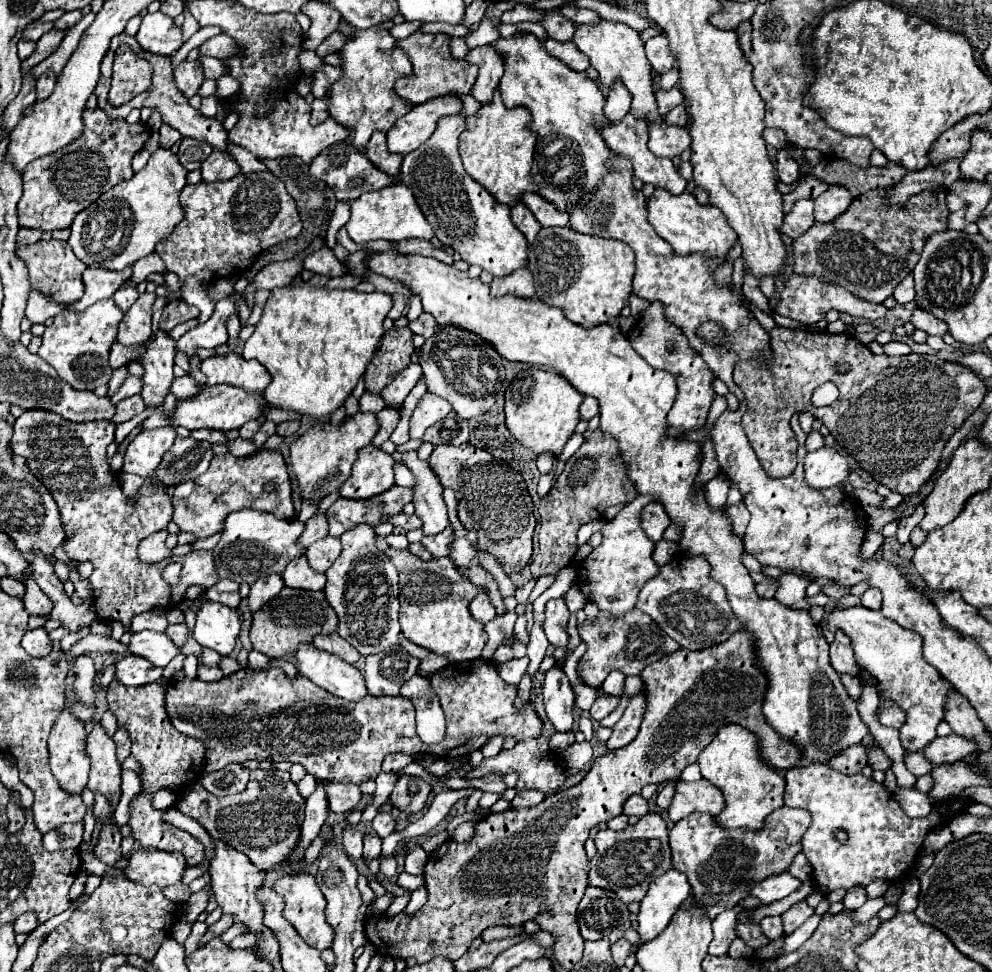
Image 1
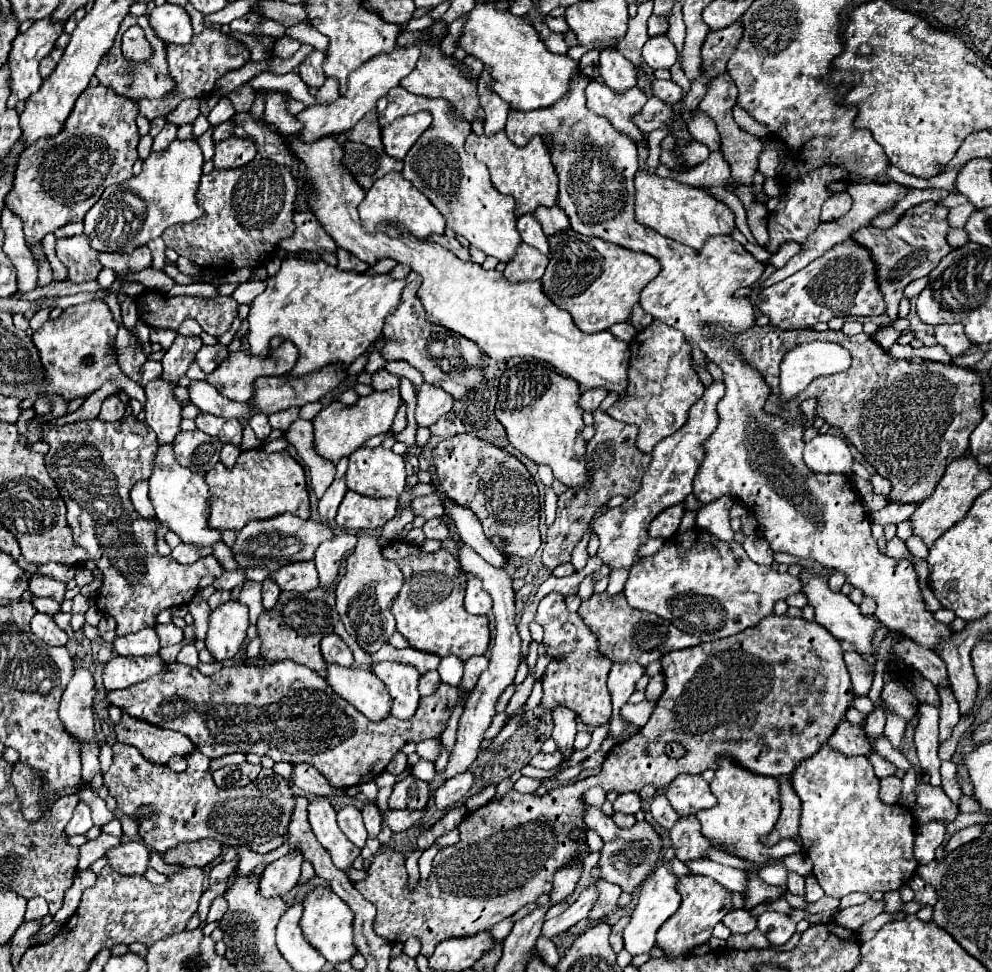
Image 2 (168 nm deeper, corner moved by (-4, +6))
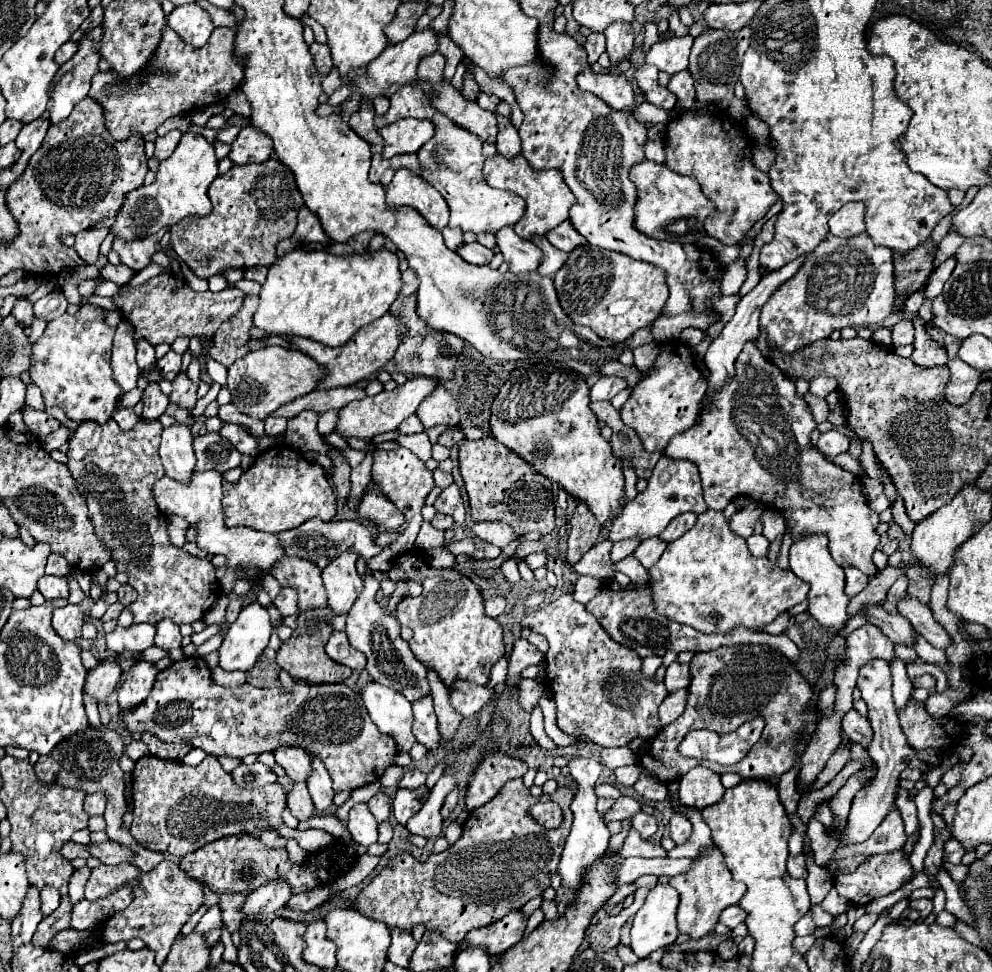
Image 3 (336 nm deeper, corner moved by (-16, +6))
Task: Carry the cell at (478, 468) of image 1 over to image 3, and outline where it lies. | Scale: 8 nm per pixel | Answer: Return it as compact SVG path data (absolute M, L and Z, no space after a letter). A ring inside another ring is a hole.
M492 436L480 440L464 440L458 452L460 474L470 498L472 520L502 520L518 535L540 532L542 536L554 530L554 494L546 476L536 472L520 454L502 446Z

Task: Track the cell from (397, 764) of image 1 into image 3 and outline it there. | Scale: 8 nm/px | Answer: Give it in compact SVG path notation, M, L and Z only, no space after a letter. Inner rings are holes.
M406 770L406 774L400 780L400 788L418 788L426 782L426 774L420 770Z

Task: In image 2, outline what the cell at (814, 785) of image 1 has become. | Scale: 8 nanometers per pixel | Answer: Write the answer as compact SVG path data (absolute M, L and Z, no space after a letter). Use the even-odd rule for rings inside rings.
M822 746L812 758L800 762L792 774L792 786L802 800L800 814L800 836L802 848L814 862L814 878L826 892L826 896L844 898L852 892L890 892L900 890L916 872L918 862L914 860L914 816L900 804L884 804L878 798L880 782L866 756L848 758L836 754L830 746Z

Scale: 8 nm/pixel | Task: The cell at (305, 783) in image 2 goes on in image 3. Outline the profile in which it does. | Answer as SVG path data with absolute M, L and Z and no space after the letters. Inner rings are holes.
M280 748L274 752L276 762L286 770L286 774L294 780L294 782L306 782L312 774L312 760L308 758L308 754L300 748Z

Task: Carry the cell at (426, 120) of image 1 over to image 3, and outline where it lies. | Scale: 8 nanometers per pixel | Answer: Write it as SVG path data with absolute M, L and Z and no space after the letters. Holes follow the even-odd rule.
M406 118L390 126L384 126L380 130L380 136L384 138L384 158L418 152L434 136L434 130L436 126L430 120L416 118Z

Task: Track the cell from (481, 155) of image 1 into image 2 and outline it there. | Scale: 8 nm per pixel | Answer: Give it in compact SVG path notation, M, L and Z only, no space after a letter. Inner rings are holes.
M498 132L496 136L476 136L470 134L466 138L466 152L476 156L476 160L484 162L490 170L490 180L494 188L502 194L512 194L516 200L516 216L522 214L534 214L536 208L546 206L552 208L558 202L558 176L554 172L554 166L550 162L548 148L544 146L542 138L532 138L524 148L514 146L506 132Z

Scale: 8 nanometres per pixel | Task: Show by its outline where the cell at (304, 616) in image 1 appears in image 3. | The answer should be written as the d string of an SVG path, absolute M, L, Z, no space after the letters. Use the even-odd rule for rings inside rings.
M328 606L324 608L308 608L308 610L300 610L298 612L298 626L294 628L292 636L282 642L282 646L278 648L276 654L276 664L280 668L284 668L294 680L306 680L306 682L344 682L352 670L348 666L340 666L338 662L334 662L332 658L328 658L324 646L332 634L332 624L330 620L336 614L332 610L328 610Z

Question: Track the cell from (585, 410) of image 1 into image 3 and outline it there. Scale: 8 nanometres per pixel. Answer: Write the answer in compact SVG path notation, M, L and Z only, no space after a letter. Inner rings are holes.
M602 376L598 378L590 388L590 400L612 400L620 390L624 390L628 384L624 378L618 376Z

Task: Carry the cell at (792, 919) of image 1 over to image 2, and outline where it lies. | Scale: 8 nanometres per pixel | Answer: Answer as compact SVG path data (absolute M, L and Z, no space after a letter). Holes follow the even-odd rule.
M788 872L788 892L804 896L804 878L796 872Z

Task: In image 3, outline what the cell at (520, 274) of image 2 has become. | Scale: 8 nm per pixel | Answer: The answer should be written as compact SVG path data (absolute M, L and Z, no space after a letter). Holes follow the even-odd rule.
M510 226L496 234L496 244L500 244L500 252L504 254L504 262L510 266L512 274L530 274L542 264L542 250L530 240L520 238Z

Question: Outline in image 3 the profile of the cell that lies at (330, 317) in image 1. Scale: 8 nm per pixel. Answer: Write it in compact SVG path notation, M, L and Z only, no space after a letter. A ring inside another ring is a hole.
M294 248L268 268L268 278L260 292L260 308L254 314L254 326L266 334L304 336L328 346L342 346L352 340L360 328L388 314L402 286L398 256L386 248L374 254L366 250L356 256L334 256L326 250Z

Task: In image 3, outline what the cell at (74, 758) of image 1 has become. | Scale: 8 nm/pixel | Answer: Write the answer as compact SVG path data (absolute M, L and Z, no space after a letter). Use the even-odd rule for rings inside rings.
M108 660L108 662L98 664L86 676L84 694L92 696L96 700L106 700L114 692L114 688L116 688L116 684L120 680L120 672L122 670L120 670L120 666L116 662Z

